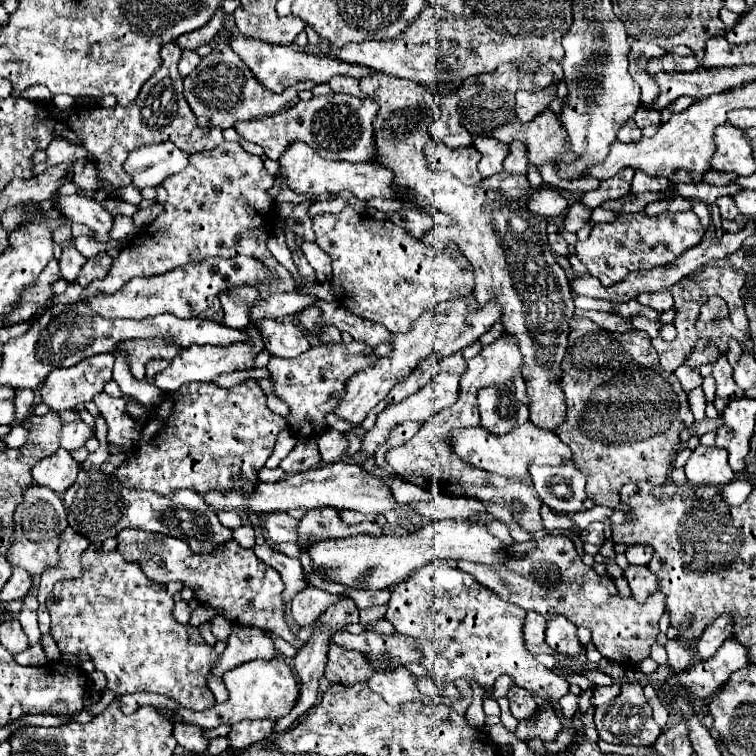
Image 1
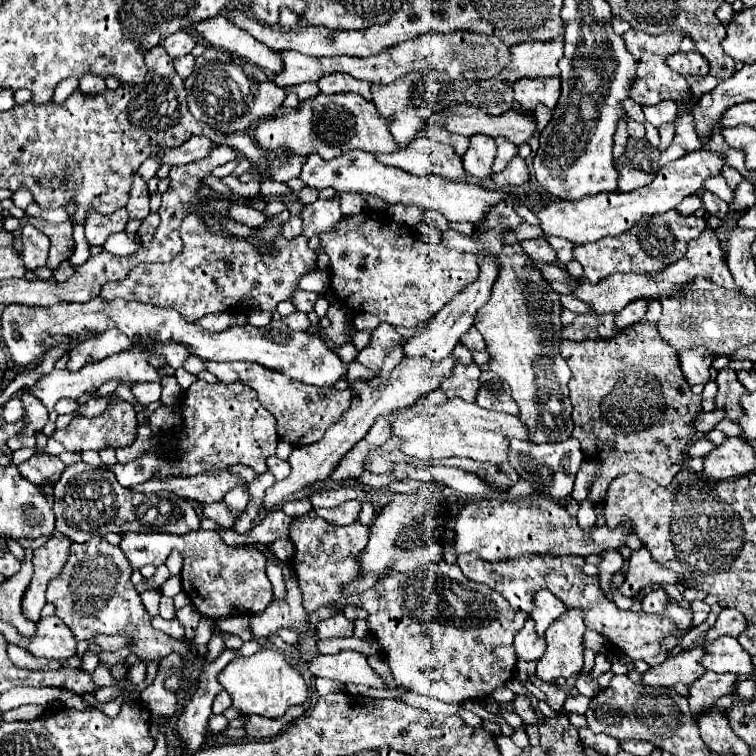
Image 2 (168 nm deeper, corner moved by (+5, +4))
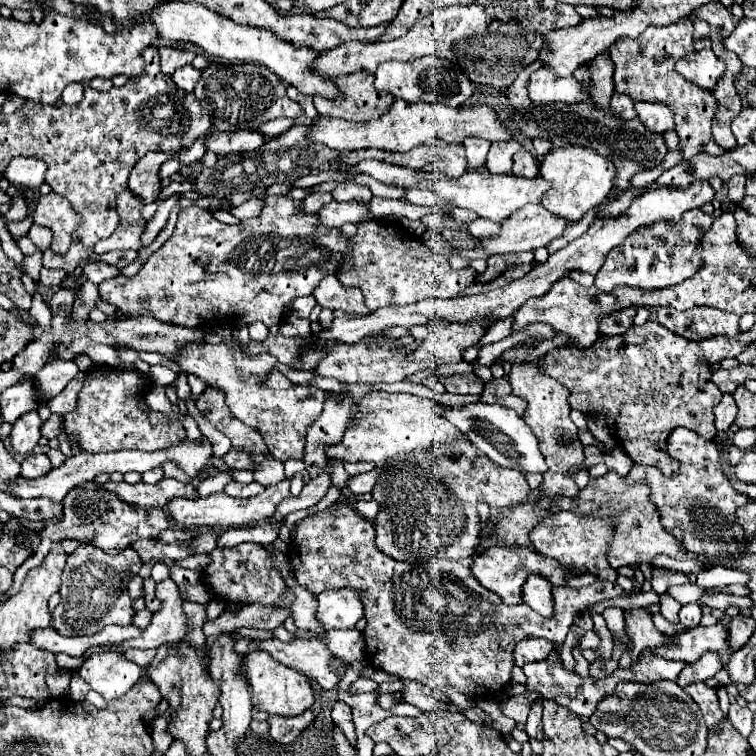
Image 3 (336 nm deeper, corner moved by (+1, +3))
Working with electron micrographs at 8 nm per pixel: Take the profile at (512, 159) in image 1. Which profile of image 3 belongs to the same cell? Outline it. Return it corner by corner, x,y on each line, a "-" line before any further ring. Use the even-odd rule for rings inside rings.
495,141
487,153
485,167
489,173
511,173
513,153
517,153
521,145
517,141

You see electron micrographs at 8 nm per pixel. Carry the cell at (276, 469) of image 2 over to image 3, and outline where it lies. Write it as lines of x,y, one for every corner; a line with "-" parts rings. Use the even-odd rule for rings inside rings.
267,453
267,455
253,455
253,463
255,463
255,467
251,469
251,473
253,473
255,481
261,483
263,487
275,485
277,481
285,479
283,463
279,459
275,459
271,453

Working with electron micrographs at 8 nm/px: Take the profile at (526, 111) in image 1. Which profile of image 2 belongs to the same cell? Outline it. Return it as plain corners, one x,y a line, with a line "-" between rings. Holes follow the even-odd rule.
523,78
513,84
515,100
523,108
535,108
537,104
545,104
555,108
559,98
559,78

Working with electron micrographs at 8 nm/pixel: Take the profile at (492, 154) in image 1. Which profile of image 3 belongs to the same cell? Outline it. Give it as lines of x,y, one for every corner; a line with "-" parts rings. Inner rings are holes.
469,137
469,141
463,141
463,147
465,147
465,151
467,151
469,167
479,169
479,167
485,165
485,157
487,157
487,151
489,151
489,147
491,147
489,141
477,139
477,137

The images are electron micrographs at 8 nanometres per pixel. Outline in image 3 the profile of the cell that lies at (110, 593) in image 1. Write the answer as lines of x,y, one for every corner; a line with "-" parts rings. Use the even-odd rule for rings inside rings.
81,543
69,557
63,569
61,603
51,613
51,625
63,637
81,637
101,631
105,625
131,625
133,601
127,595
127,583
139,573
143,561
135,549
125,549
117,557
109,557
105,551

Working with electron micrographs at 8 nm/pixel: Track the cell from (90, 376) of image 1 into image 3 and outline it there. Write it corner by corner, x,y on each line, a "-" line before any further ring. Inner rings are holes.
29,411
25,415
21,415
11,429
11,447
13,453
17,455
31,455
33,447
37,445
37,441
41,439
41,419
37,415
37,411

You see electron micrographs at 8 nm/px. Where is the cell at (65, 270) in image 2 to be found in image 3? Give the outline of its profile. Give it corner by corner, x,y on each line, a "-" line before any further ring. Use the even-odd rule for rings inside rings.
41,269
39,283
45,287
57,287
63,277
65,277
65,273
61,273
61,269

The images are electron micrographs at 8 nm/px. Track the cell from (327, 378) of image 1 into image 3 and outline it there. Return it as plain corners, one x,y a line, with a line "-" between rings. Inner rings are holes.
189,341
177,349
175,359
183,371
197,375
209,387
221,391
225,395
225,403
229,411
239,421
257,429
263,435
265,445
273,457
277,457
279,461
303,457
305,435
307,435
307,429
323,411
325,391
319,391
313,387
301,387
301,385
295,385
287,391
263,389
261,383
271,371
274,371
274,363
277,359
269,353
249,357
225,343
209,345
205,341

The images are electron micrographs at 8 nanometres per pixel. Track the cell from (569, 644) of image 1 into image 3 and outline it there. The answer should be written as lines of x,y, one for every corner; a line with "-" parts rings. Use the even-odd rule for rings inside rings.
539,573
529,575
523,589
521,589
521,599
531,605
539,615
551,617
553,615
553,597
551,597
551,583
541,577

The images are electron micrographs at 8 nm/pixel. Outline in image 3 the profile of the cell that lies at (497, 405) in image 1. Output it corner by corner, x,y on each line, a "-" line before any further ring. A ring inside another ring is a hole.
505,377
491,379
485,385
485,391
481,393
481,401
483,403
497,403
501,407
515,409
519,415
523,415
523,411
525,411
525,399
521,399
513,393
513,389

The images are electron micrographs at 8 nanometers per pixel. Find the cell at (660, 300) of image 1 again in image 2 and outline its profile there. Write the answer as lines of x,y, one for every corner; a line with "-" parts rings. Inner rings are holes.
639,298
639,300
629,302
629,304
617,314
617,318
615,318
617,326
619,326
619,328
625,328
625,326
629,326
629,324
639,322
639,320
647,314
647,306
649,306
649,300
645,300
645,298

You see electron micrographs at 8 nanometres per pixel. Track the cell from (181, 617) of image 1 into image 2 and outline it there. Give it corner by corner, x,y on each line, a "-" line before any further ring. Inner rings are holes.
161,596
161,604
159,604
159,616
165,618
165,620
171,620
175,618
175,606
173,606
173,598
167,598
167,596

